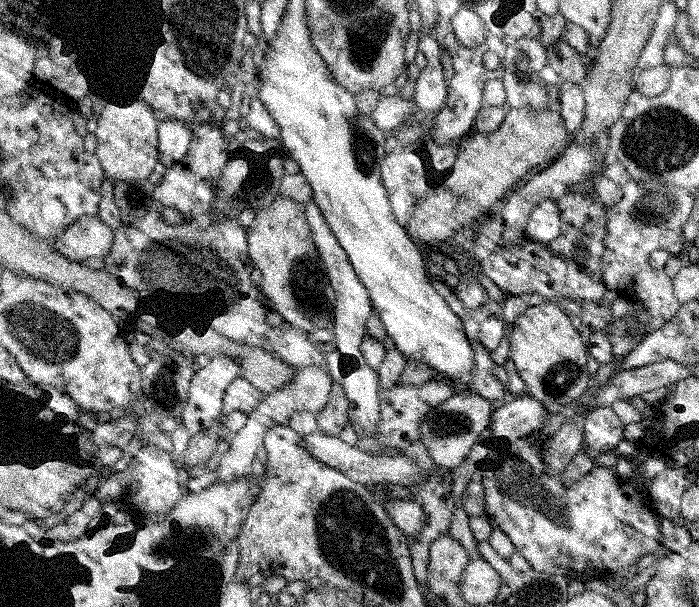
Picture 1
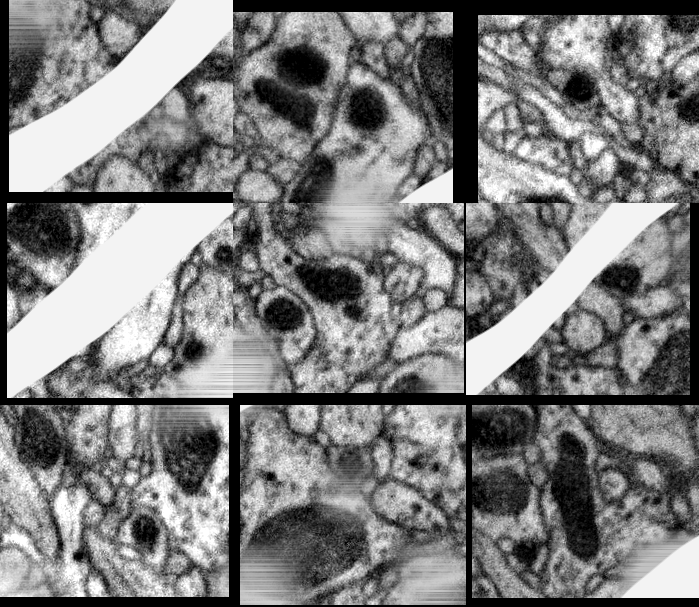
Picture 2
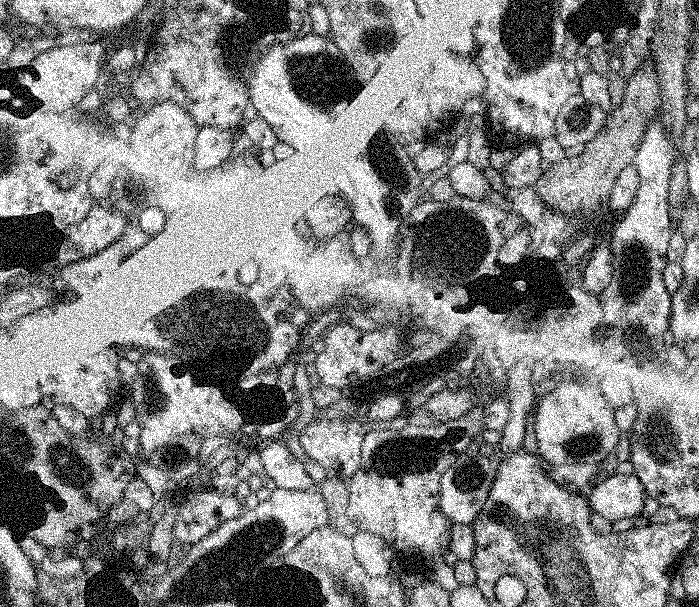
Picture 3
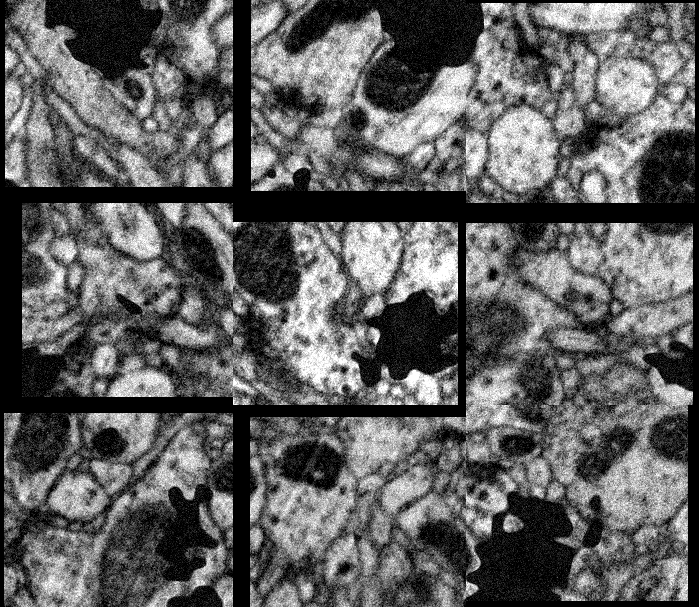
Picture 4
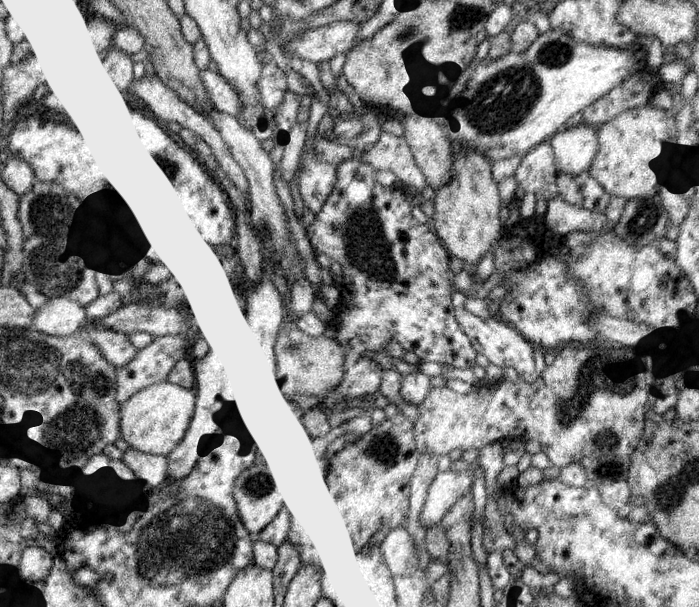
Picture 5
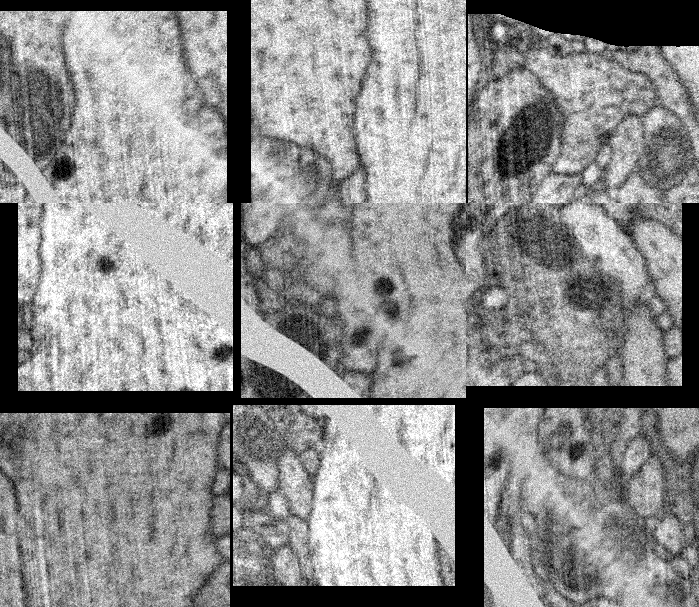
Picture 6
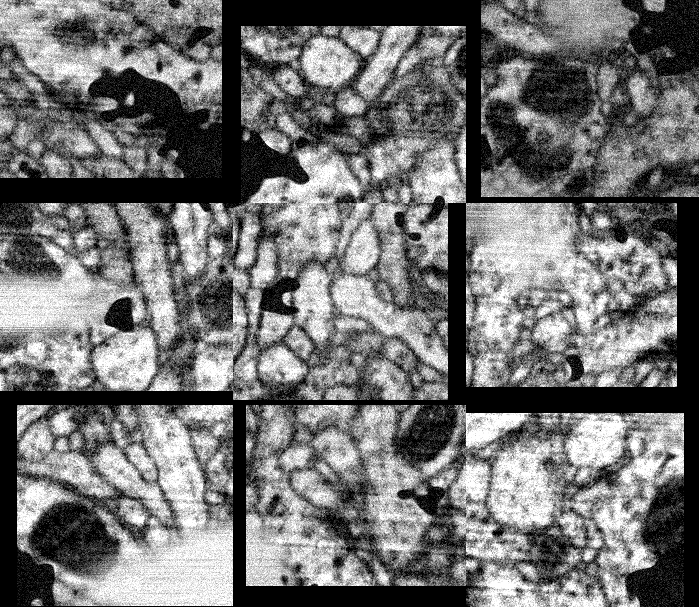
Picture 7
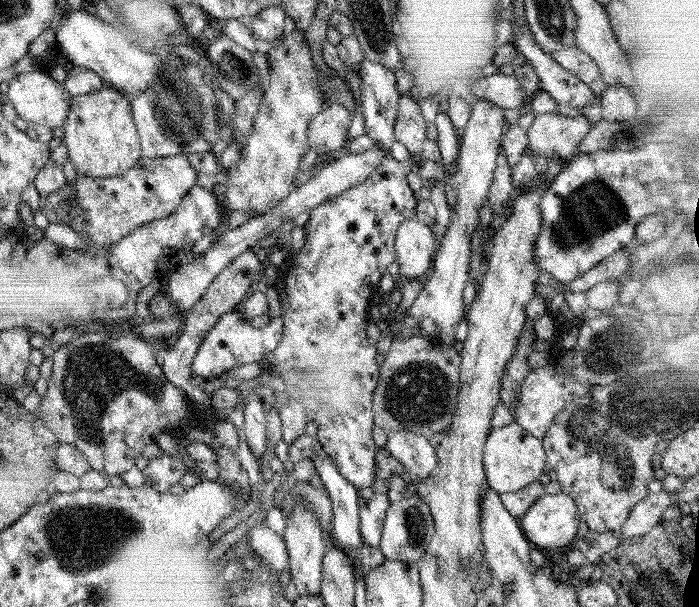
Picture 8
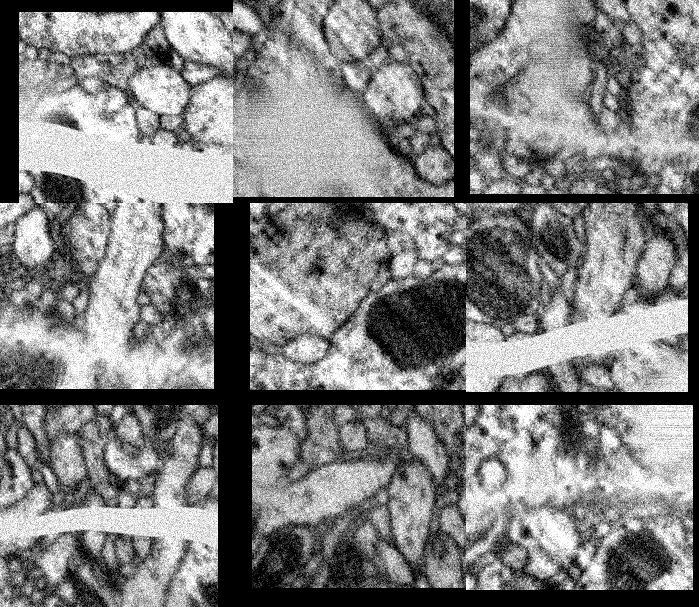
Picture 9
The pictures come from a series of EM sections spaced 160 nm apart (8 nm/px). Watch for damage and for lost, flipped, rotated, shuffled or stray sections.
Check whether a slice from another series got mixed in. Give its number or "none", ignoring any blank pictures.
6

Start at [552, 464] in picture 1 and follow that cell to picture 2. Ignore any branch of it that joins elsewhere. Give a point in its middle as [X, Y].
[546, 245]

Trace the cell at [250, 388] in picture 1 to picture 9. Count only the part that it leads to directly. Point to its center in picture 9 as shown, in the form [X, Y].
[399, 574]

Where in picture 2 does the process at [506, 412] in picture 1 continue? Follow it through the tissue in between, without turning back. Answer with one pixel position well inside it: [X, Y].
[658, 303]

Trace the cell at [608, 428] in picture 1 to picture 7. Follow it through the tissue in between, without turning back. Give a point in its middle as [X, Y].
[327, 62]

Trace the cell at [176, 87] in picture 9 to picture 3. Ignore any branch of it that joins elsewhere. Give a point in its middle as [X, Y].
[59, 78]

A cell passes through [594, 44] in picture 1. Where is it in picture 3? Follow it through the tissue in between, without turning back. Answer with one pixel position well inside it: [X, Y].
[614, 343]

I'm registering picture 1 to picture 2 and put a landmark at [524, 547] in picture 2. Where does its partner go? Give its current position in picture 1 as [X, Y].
[641, 266]

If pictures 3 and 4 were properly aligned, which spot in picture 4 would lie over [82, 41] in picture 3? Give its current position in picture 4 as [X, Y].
[618, 47]

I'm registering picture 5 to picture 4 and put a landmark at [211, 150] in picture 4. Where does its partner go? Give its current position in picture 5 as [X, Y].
[306, 157]

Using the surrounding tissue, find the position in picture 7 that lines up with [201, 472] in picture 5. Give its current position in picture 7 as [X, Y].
[425, 40]

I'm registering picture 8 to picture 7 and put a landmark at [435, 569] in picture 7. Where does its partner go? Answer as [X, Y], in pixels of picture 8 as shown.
[214, 257]

